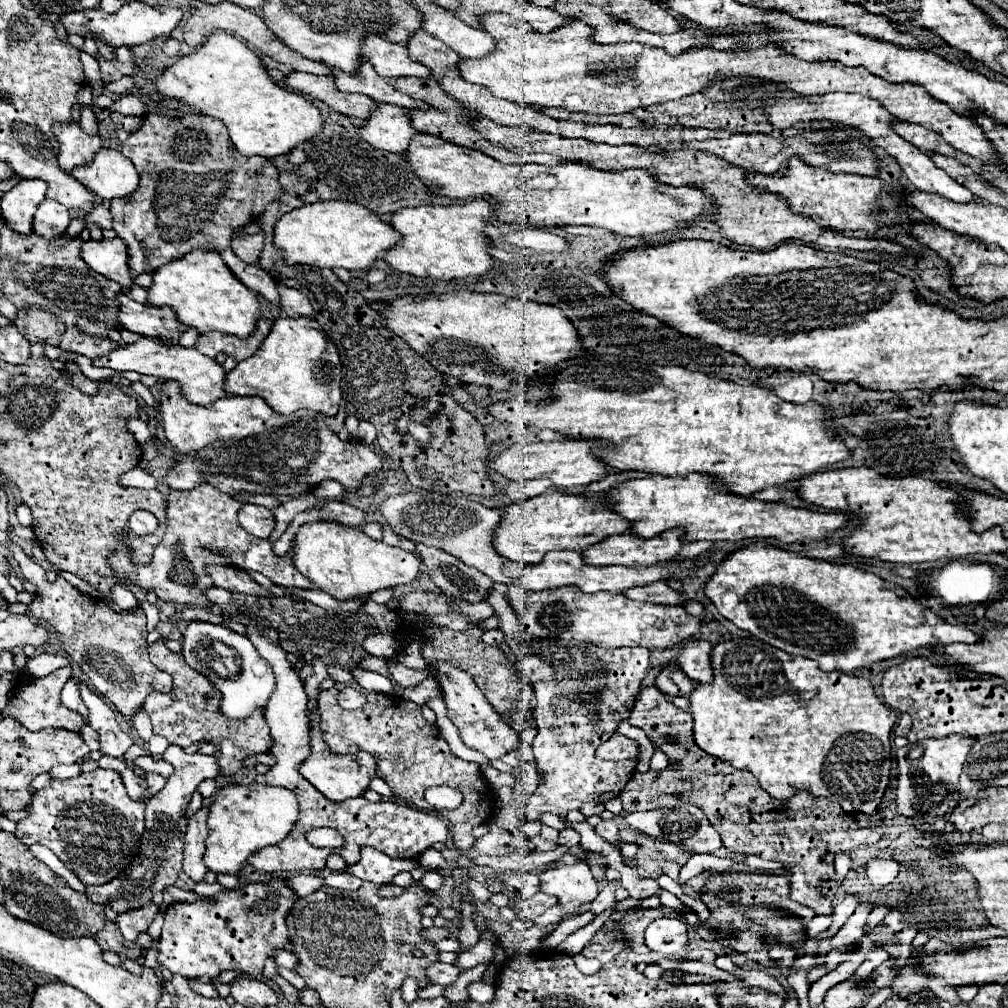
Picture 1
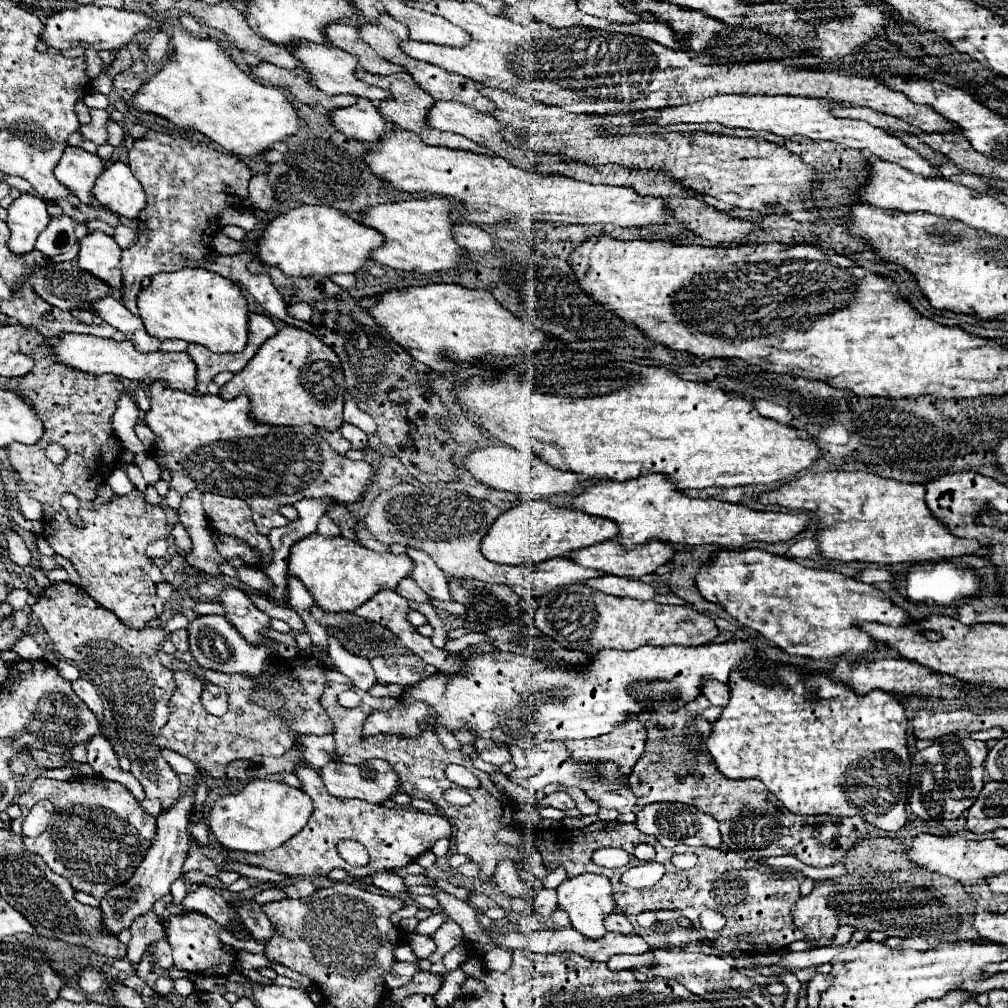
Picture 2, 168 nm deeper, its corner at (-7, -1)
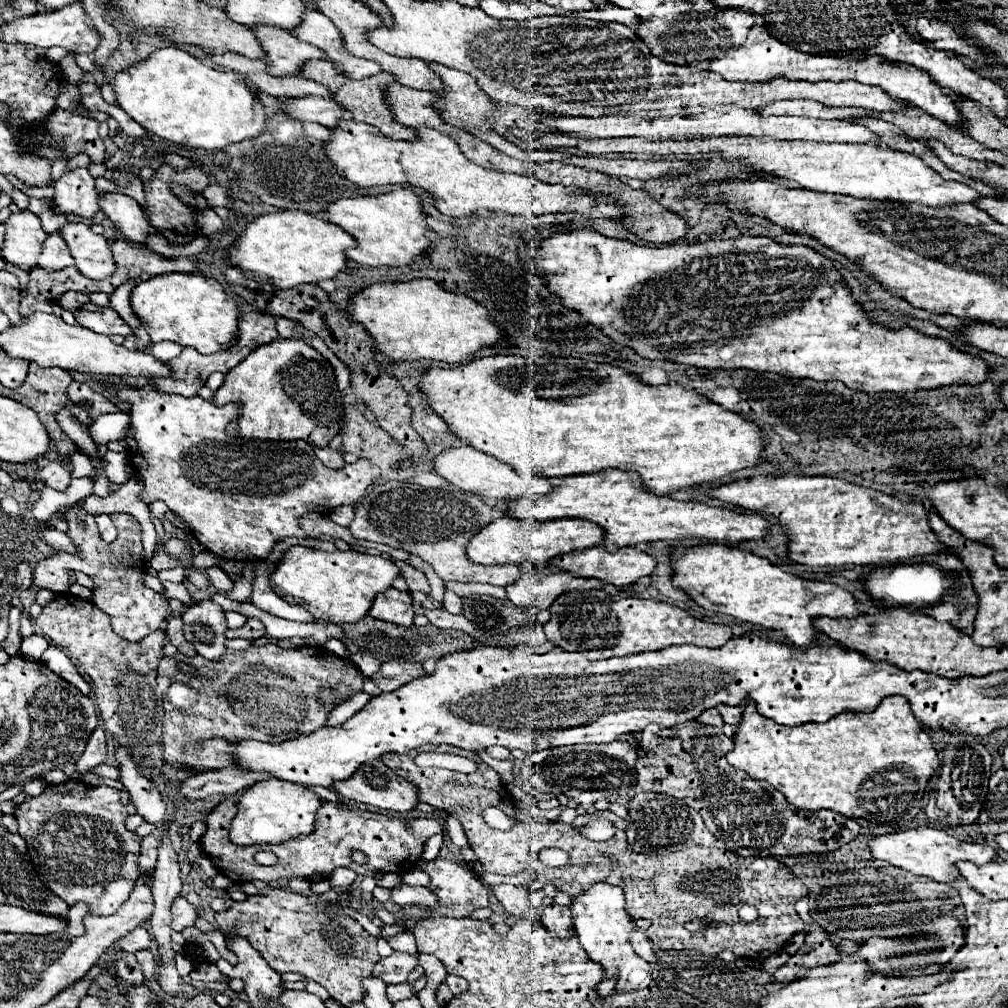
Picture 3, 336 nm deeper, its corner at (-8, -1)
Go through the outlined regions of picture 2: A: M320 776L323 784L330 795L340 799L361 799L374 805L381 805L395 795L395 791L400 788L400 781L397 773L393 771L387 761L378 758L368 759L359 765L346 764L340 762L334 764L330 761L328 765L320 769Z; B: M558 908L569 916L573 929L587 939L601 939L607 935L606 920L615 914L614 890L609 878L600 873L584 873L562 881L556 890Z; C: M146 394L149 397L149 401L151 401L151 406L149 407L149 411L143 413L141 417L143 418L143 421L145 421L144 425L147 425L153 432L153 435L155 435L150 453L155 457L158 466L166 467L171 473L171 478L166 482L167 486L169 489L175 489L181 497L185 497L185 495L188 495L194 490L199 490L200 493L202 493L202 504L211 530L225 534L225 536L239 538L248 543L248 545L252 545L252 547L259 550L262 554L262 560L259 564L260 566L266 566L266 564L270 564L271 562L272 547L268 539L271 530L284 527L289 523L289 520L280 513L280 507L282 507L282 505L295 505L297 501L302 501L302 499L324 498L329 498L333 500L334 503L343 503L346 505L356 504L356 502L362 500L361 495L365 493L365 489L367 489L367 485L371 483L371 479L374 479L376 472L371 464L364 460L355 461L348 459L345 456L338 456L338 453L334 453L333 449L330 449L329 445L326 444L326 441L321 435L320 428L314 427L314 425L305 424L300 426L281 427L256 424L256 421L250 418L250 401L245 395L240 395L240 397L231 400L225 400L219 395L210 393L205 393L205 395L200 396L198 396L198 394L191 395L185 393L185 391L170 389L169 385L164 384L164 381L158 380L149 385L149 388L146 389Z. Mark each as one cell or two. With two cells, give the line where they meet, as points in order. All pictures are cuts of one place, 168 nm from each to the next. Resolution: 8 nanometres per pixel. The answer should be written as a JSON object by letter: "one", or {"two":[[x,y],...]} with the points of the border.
{"A":"one","B":"one","C":{"two":[[202,494],[215,492],[241,498],[250,510],[255,529],[267,536]]}}

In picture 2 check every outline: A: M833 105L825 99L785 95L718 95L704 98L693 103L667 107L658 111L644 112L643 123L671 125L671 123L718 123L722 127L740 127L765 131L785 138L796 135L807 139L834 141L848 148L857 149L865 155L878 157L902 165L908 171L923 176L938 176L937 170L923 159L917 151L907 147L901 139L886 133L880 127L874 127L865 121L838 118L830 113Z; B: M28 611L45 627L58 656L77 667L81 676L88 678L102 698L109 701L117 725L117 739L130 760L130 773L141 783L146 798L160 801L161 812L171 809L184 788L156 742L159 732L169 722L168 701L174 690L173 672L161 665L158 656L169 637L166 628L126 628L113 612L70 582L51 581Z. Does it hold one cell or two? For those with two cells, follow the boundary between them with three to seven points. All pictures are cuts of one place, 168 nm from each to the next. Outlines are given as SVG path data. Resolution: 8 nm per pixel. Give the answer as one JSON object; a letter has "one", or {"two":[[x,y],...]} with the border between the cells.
{"A":"one","B":"one"}

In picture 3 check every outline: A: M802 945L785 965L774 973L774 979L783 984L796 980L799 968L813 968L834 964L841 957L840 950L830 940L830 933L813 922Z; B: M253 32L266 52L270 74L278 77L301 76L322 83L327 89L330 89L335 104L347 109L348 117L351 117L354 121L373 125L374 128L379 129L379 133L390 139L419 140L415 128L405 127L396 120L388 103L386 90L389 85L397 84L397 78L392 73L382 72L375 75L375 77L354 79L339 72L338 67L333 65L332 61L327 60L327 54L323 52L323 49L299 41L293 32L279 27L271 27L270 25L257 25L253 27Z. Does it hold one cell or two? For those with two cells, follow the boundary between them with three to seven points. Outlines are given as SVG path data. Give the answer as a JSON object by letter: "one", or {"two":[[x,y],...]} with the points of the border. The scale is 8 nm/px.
{"A":"one","B":{"two":[[326,60],[308,60],[301,67],[301,75]]}}

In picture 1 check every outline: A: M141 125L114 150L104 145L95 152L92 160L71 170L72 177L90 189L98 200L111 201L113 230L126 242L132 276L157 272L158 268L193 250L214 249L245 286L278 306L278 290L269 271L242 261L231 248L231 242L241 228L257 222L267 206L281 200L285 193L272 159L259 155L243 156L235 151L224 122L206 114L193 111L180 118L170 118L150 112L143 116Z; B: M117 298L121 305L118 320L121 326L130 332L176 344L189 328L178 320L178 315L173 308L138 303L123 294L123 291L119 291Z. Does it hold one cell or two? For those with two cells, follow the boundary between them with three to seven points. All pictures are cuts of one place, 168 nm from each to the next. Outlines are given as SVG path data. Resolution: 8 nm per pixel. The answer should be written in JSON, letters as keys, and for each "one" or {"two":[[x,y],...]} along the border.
{"A":{"two":[[118,147],[131,161],[139,179],[137,187],[128,195],[113,197],[110,200]]},"B":"one"}

